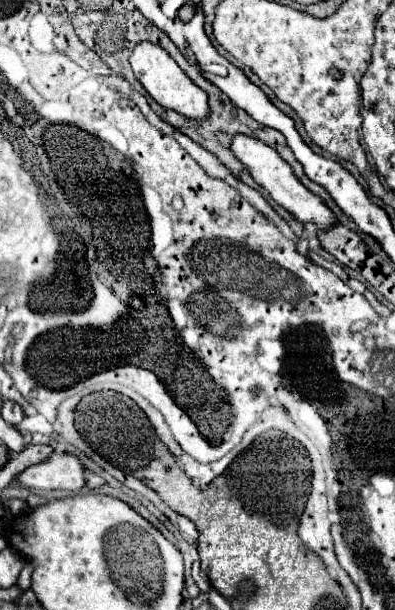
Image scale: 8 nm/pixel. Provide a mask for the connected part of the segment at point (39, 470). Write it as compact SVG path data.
M53 453L49 459L27 467L19 481L27 489L67 489L79 491L85 487L85 469L73 453Z

